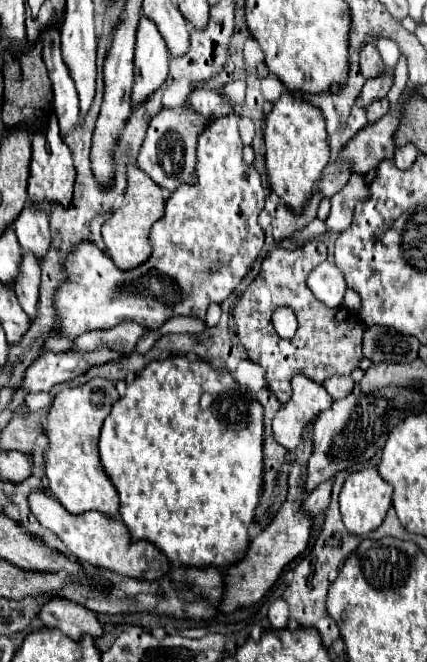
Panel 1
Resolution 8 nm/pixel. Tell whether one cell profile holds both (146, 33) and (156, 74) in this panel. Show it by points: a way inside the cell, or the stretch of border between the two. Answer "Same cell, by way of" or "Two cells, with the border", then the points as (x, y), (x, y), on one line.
Same cell, by way of (156, 54)

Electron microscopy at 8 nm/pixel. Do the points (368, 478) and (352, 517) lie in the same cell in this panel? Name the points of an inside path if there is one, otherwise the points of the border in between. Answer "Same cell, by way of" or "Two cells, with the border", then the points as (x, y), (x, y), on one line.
Same cell, by way of (361, 498)

